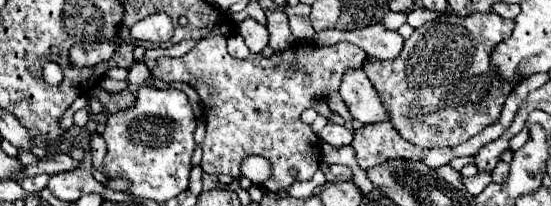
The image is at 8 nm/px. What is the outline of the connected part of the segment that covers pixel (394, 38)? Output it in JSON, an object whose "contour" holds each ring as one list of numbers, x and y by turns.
{"contour":[[380,22,358,28,358,30,350,30,350,32,340,32,332,28,332,30,314,34,316,44,332,44,332,42,342,42,342,40,348,40,360,46,368,56,374,56,380,60,396,58,404,44,404,38,396,30,384,28]]}

